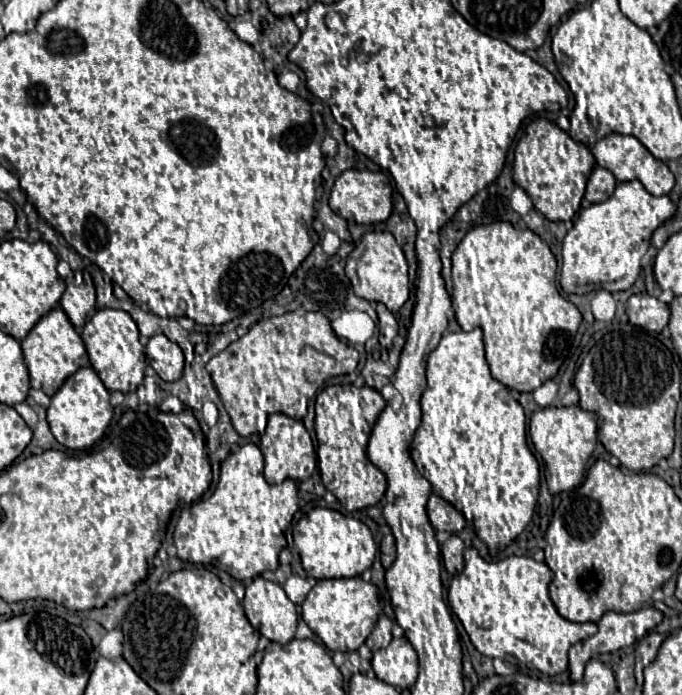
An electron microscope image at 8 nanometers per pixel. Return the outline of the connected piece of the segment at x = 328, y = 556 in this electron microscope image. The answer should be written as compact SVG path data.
M317 507L293 529L293 545L301 557L307 576L315 579L359 577L374 562L378 545L369 527L352 516Z

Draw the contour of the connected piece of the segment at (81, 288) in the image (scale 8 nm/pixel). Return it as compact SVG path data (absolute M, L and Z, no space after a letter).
M87 271L67 277L67 289L61 297L61 307L67 313L73 327L83 329L89 311L95 307L95 287Z

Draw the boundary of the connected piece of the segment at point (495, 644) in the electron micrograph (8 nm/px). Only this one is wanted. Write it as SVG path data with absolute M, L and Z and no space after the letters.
M465 549L465 569L451 579L449 605L463 623L471 643L485 657L499 657L509 663L523 663L529 669L537 669L545 675L557 675L567 671L567 651L573 643L591 637L597 631L595 623L571 623L563 619L553 601L549 599L549 583L553 571L545 563L537 563L531 557L507 557L503 561L485 561L475 549Z

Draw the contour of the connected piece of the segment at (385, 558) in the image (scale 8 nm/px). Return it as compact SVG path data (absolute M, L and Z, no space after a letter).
M385 535L381 541L381 563L385 569L389 569L393 561L395 561L395 539L393 535Z

